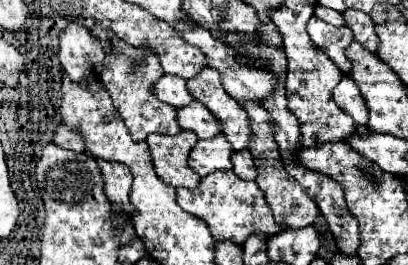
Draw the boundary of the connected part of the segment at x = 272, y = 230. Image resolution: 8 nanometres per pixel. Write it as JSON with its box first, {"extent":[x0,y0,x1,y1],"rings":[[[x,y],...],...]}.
{"extent":[175,171,287,245],"rings":[[[217,171],[213,175],[203,177],[195,189],[177,187],[175,191],[177,191],[179,207],[195,215],[197,219],[205,221],[215,241],[233,241],[237,245],[243,245],[249,235],[271,239],[273,235],[287,229],[273,219],[269,205],[265,203],[265,195],[261,195],[261,189],[257,187],[257,183],[241,181],[233,171]]]}

